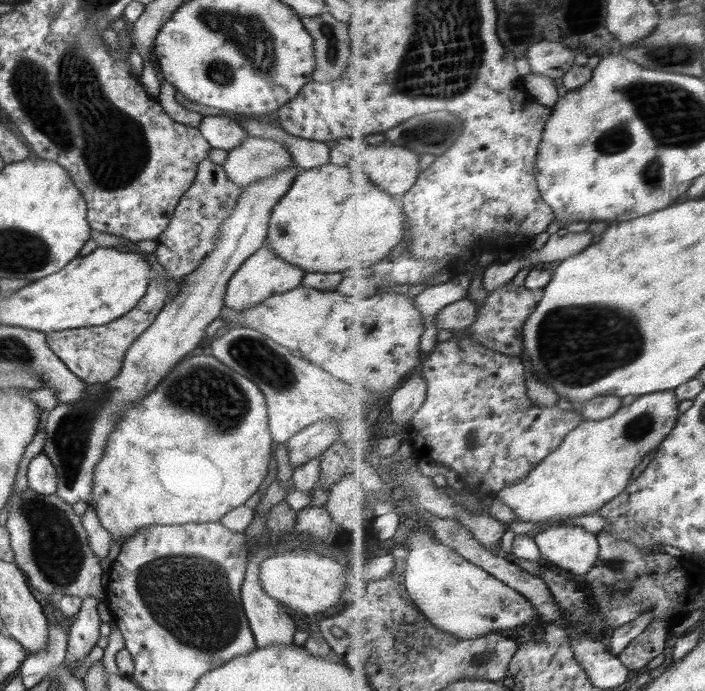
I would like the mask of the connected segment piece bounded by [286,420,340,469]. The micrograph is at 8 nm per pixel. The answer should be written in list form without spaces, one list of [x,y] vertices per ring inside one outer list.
[[[322,420],[308,425],[288,439],[288,462],[294,469],[312,458],[319,458],[332,443],[340,440],[338,424]]]

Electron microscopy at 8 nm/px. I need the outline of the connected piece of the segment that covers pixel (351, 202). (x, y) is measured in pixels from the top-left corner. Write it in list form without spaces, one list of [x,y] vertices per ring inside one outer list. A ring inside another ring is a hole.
[[[328,163],[305,169],[304,173],[296,175],[290,189],[271,211],[267,242],[278,258],[304,272],[350,274],[346,268],[368,268],[369,271],[380,260],[386,260],[392,248],[396,249],[402,244],[405,236],[404,218],[404,206],[396,204],[392,194],[384,192],[382,186],[378,186],[365,171],[356,174],[346,166]]]

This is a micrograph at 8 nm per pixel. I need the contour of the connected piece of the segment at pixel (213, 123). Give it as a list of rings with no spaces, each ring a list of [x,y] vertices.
[[[224,116],[203,117],[198,130],[212,148],[225,151],[240,146],[242,141],[249,136],[240,123]]]

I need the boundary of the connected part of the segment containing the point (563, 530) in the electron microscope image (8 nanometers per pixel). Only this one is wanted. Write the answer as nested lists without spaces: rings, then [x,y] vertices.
[[[554,525],[535,536],[544,559],[574,574],[588,574],[601,560],[599,535],[578,525]]]

